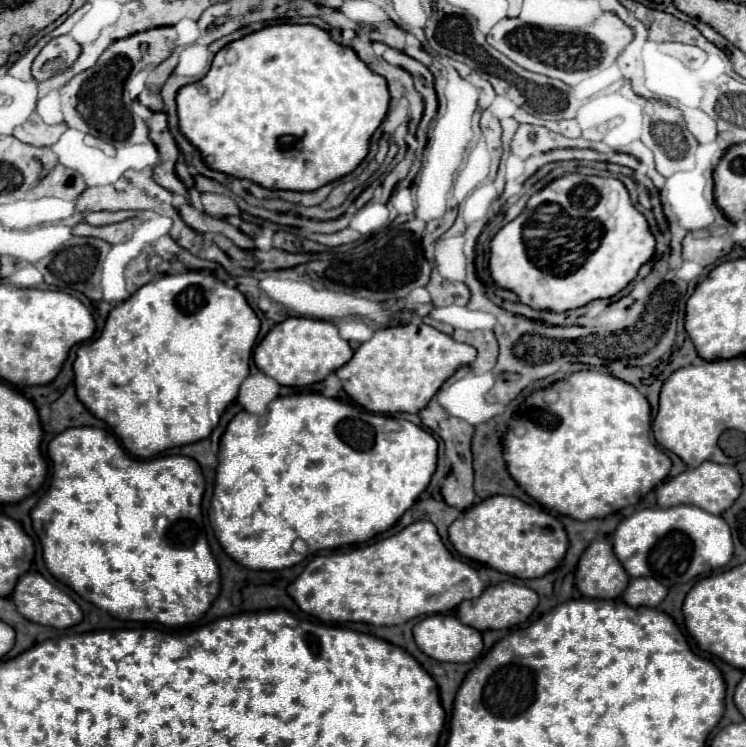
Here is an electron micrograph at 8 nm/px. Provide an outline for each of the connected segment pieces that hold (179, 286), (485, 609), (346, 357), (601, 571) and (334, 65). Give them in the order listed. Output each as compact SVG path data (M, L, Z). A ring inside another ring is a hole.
M186 271L186 273L178 273L178 275L162 275L156 283L146 283L144 287L140 287L130 299L126 299L124 303L116 305L108 319L106 325L100 333L100 337L96 341L88 341L82 343L76 351L76 361L74 361L74 373L76 373L76 393L78 399L86 405L86 409L96 415L98 419L106 421L114 433L120 437L122 445L136 457L142 459L150 459L150 455L158 455L166 449L172 447L180 447L180 445L188 445L200 439L206 439L212 429L218 425L220 415L224 413L224 409L236 399L240 383L248 377L248 363L252 357L252 349L256 343L260 331L260 321L256 317L256 313L252 311L252 307L248 305L246 297L236 289L236 287L226 287L224 283L216 283L212 275L202 273L202 271Z
M504 581L504 583L498 583L498 585L492 585L492 587L486 587L486 591L478 597L478 599L472 599L472 601L462 601L456 609L458 613L458 619L478 631L486 631L486 629L508 629L508 627L514 627L518 623L524 623L530 613L534 611L534 607L538 605L538 595L536 591L532 591L530 587L524 587L524 585L516 585L516 583L510 583L510 581Z
M290 317L268 331L268 335L254 349L256 367L278 381L280 385L304 387L318 381L324 381L328 373L342 367L352 359L350 345L338 335L338 329L330 321L308 319L308 317Z
M596 539L582 553L576 569L576 587L588 599L620 599L630 577L614 559L612 543Z
M270 25L264 27L256 33L250 33L238 41L228 43L226 47L222 47L214 61L210 71L206 73L206 77L202 77L196 83L184 85L178 95L176 95L176 103L178 103L178 119L180 119L180 131L186 135L186 139L202 153L204 159L208 159L208 167L214 171L222 171L226 175L234 175L238 179L248 179L252 183L258 183L266 189L282 189L282 191L314 191L318 187L322 187L324 183L336 181L348 173L352 173L360 161L366 157L368 153L368 141L370 141L374 131L378 129L378 125L382 123L386 111L388 111L388 103L390 103L390 93L388 93L388 85L386 79L382 79L380 75L376 75L374 71L370 71L360 59L358 55L350 49L344 47L336 41L330 39L330 35L314 25ZM280 135L294 135L294 137L302 137L298 143L295 143L291 149L280 149L278 147L278 137Z

